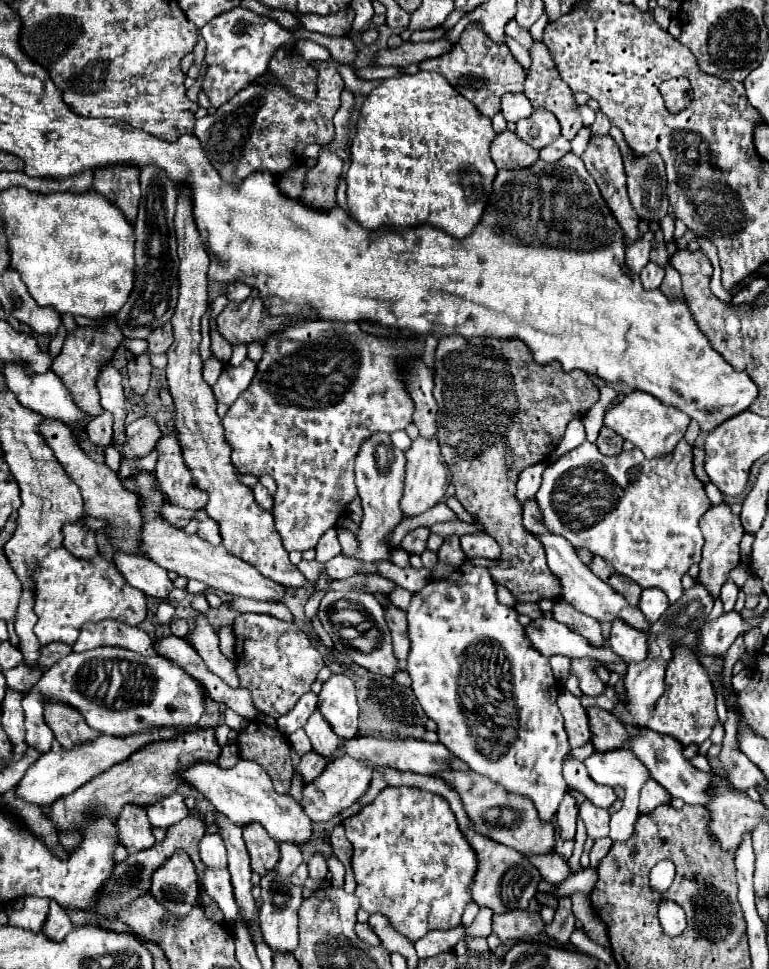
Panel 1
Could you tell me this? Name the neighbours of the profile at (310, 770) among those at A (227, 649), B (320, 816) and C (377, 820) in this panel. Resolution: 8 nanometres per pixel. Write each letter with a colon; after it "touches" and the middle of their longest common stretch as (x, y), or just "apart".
A: apart
B: touches (319, 774)
C: apart

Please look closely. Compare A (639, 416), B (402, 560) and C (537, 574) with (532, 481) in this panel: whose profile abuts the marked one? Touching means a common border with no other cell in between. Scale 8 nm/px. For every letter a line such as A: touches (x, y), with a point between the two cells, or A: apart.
A: apart
B: apart
C: touches (518, 477)

